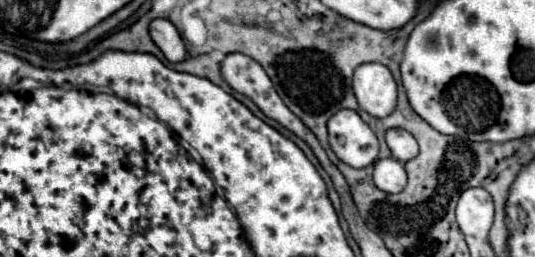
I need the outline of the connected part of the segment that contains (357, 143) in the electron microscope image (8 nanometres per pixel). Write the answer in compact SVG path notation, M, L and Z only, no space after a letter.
M356 111L334 113L328 121L328 133L332 151L346 165L366 167L378 159L378 139Z

